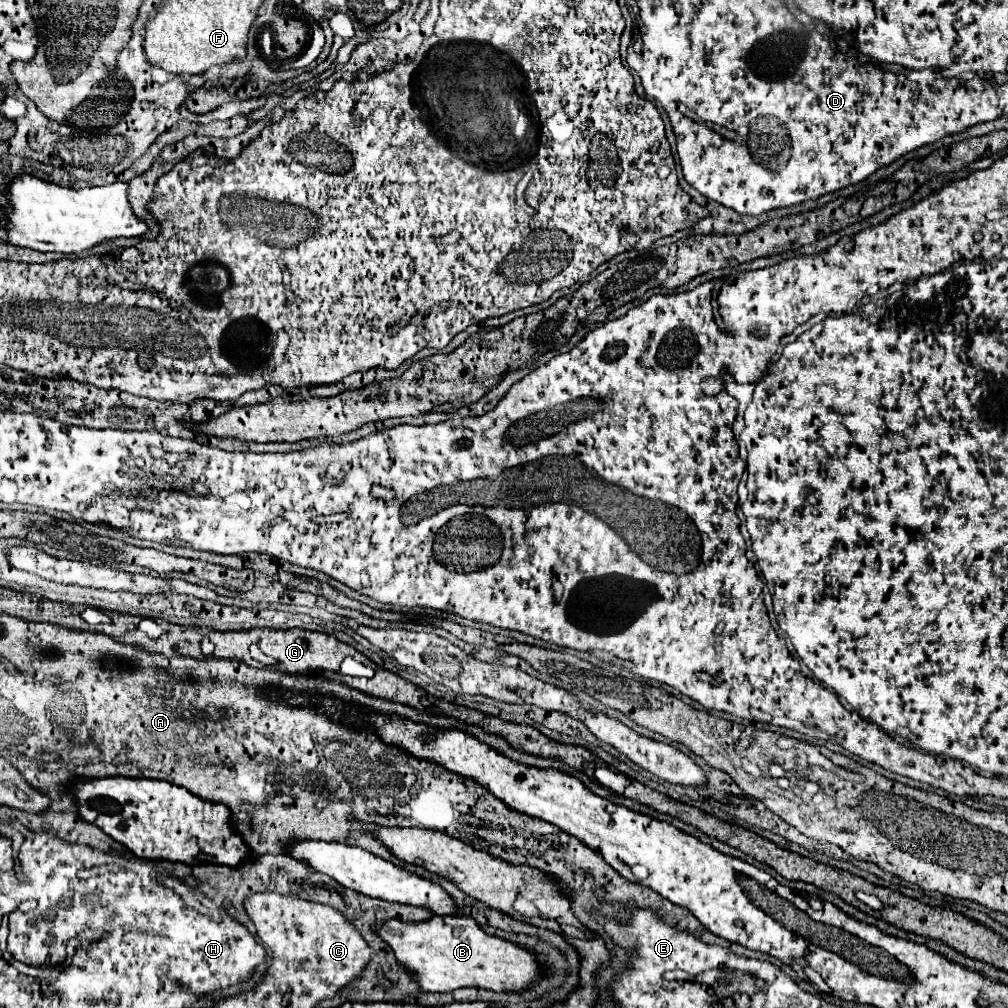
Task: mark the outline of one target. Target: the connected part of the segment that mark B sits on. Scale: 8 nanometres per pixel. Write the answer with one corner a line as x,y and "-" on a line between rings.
432,915
432,919
420,923
388,919
386,923
380,923
376,931
386,935
384,939
394,951
396,963
404,967
426,993
448,993
460,987
524,991
532,981
540,979
540,965
530,951
486,935
472,917

